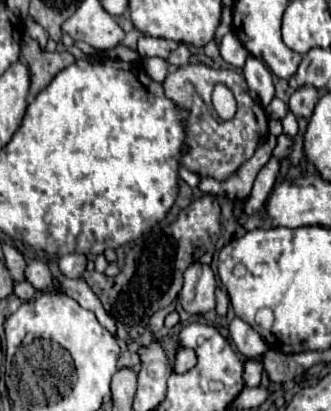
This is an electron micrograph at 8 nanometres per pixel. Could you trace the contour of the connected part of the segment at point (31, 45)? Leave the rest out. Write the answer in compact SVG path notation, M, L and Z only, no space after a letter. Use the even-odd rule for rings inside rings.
M25 36L21 42L21 54L29 64L29 80L31 88L29 94L37 96L63 68L75 62L71 52L47 52L39 46L37 40Z

